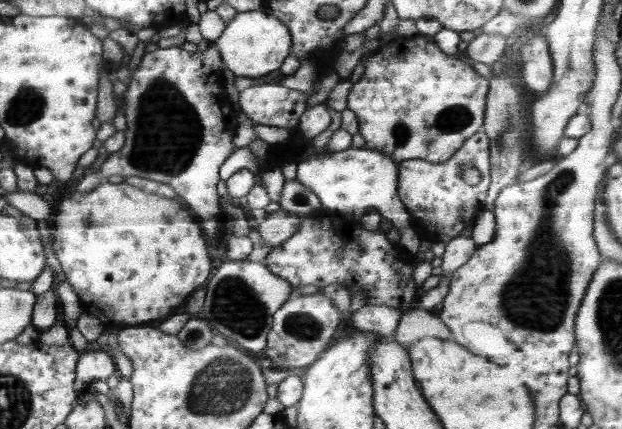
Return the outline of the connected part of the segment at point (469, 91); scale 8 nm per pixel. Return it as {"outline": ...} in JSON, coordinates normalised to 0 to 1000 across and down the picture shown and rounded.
{"outline":[[[672,79],[664,84],[664,91],[654,91],[654,96],[632,89],[632,93],[624,100],[622,110],[606,110],[606,117],[598,128],[593,128],[588,140],[584,177],[566,198],[563,219],[559,221],[558,254],[568,256],[580,287],[576,310],[582,315],[588,329],[585,343],[611,352],[613,357],[627,359],[641,382],[658,371],[682,371],[693,380],[712,380],[723,371],[723,366],[749,333],[749,326],[767,310],[772,303],[770,296],[780,287],[780,231],[783,231],[786,221],[783,217],[786,189],[777,184],[773,175],[767,175],[767,170],[760,166],[757,152],[732,133],[725,133],[725,128],[717,128],[712,119],[706,119],[706,114],[703,114],[704,105],[699,105],[699,98],[701,96],[696,96],[695,82]]]}

